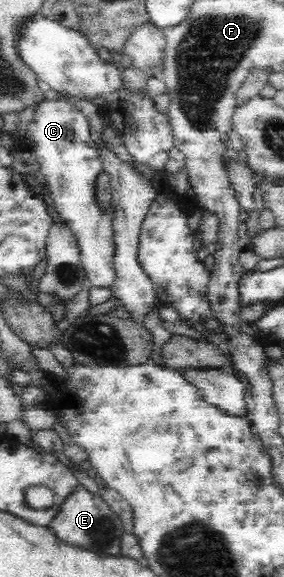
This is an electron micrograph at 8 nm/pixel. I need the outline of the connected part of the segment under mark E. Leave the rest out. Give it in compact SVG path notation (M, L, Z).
M77 484L74 490L60 505L59 513L50 521L50 528L66 544L87 548L101 555L119 555L121 537L125 533L121 518L114 514L100 496L91 493L82 484Z

